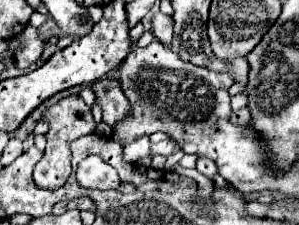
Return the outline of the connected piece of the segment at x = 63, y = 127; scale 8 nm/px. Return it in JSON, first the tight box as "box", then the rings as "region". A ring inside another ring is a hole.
{"box":[34,96,96,190],"region":[[[70,96],[60,100],[56,106],[52,106],[50,110],[44,112],[44,118],[50,124],[50,132],[46,134],[46,154],[44,158],[36,164],[34,168],[34,182],[40,188],[48,188],[54,190],[58,186],[62,186],[66,182],[66,178],[70,176],[70,150],[68,150],[68,142],[84,136],[84,134],[92,134],[96,130],[96,122],[92,118],[90,108],[84,104],[84,100],[80,96]]]}

